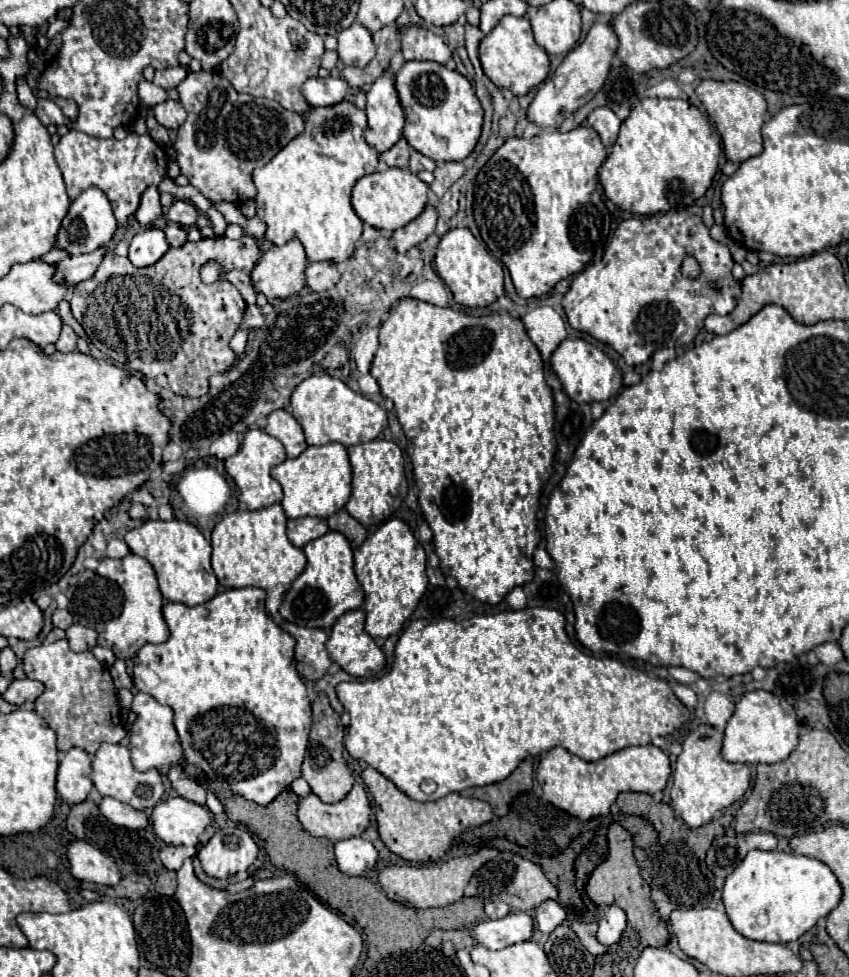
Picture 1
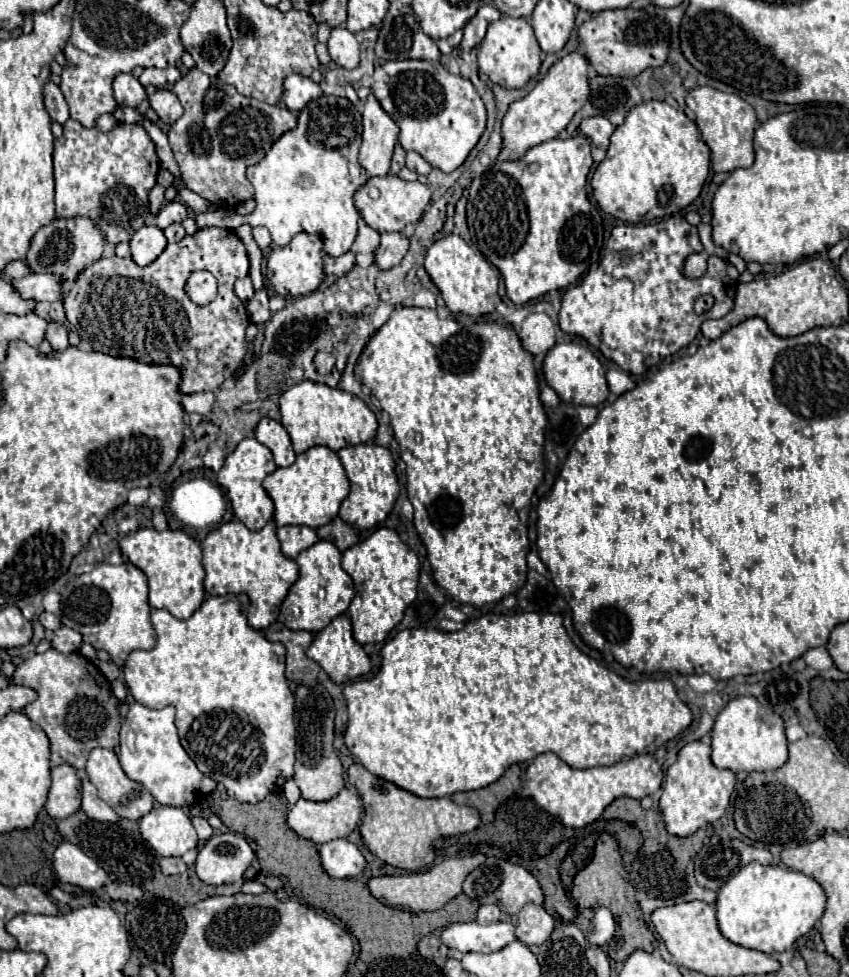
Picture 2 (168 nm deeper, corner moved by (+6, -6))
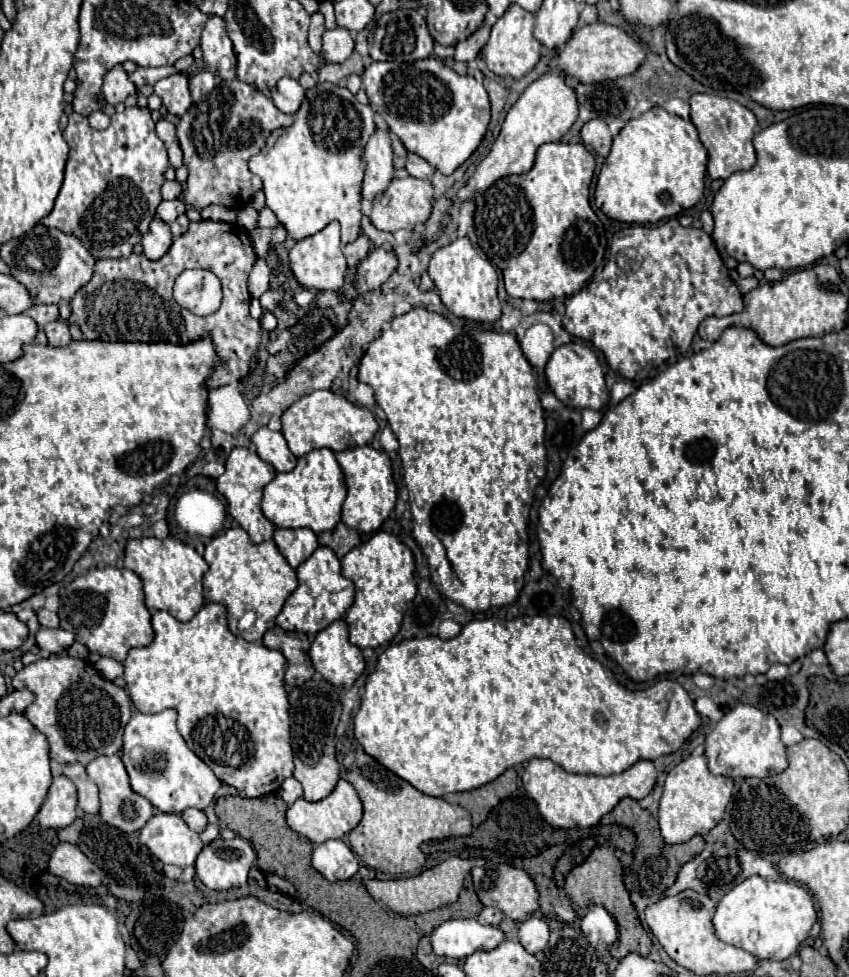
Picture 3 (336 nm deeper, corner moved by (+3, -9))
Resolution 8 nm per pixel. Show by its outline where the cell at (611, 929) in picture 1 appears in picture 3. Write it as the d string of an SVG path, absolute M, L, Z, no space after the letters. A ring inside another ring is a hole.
M593 905L581 919L581 931L593 947L609 947L617 939L615 919L599 905Z

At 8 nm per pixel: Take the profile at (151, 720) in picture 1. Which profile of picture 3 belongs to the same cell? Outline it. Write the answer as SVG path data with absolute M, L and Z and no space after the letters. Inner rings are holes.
M165 709L155 715L135 711L125 727L121 759L135 793L151 801L163 813L183 813L187 807L205 809L221 787L215 773L187 747L177 731L177 711Z

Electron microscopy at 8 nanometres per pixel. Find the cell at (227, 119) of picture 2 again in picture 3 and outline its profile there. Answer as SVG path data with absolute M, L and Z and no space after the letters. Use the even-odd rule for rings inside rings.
M209 71L191 75L189 91L193 105L177 125L183 165L189 169L183 199L199 211L207 205L223 205L235 211L243 209L261 189L261 179L247 167L249 159L265 147L275 129L289 127L293 117L281 113L273 101L261 91L255 91L255 87L239 79L225 81Z

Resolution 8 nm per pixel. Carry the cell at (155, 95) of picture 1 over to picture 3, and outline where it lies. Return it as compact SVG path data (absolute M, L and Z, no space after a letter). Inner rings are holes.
M113 67L103 81L103 97L109 105L117 105L123 103L129 95L137 95L137 87L135 83L129 79L129 75L125 73L125 69Z

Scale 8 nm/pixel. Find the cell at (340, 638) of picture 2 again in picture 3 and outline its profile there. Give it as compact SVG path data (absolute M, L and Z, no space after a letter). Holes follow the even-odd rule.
M343 619L317 633L309 657L315 669L337 687L351 687L365 671L361 649L349 641L349 627Z

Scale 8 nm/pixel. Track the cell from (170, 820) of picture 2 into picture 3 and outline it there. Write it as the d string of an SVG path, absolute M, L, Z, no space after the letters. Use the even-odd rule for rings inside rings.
M177 813L153 815L141 829L139 839L159 861L179 867L193 865L203 849L199 833L191 831Z

